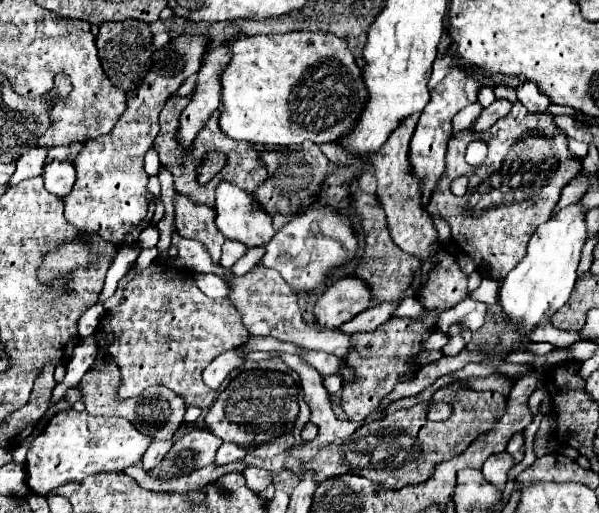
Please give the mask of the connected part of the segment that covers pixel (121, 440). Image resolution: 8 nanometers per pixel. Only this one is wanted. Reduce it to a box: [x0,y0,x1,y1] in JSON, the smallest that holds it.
[27,409,151,495]

